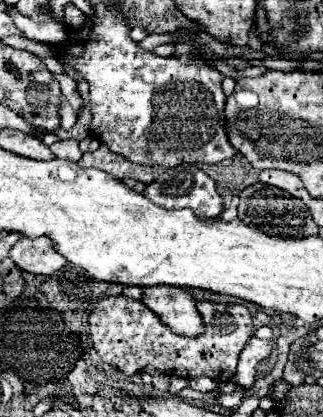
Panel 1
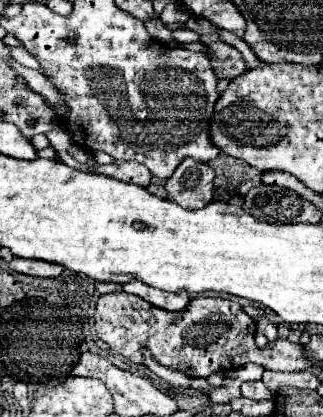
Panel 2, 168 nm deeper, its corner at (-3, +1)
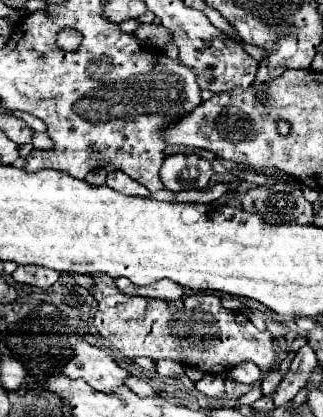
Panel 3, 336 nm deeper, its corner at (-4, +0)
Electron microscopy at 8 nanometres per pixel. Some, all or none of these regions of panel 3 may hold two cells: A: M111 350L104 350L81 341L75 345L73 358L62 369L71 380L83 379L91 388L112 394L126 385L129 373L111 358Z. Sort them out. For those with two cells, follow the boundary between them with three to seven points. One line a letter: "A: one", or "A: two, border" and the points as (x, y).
A: one

